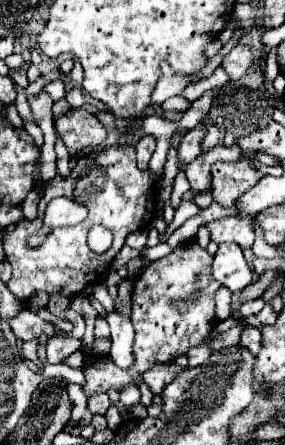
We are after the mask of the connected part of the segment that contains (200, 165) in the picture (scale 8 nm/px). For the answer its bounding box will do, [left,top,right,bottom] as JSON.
[185,153,217,195]

